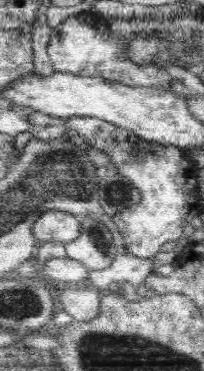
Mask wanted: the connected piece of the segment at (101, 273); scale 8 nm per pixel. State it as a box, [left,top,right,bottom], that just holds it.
[86,253,154,290]

